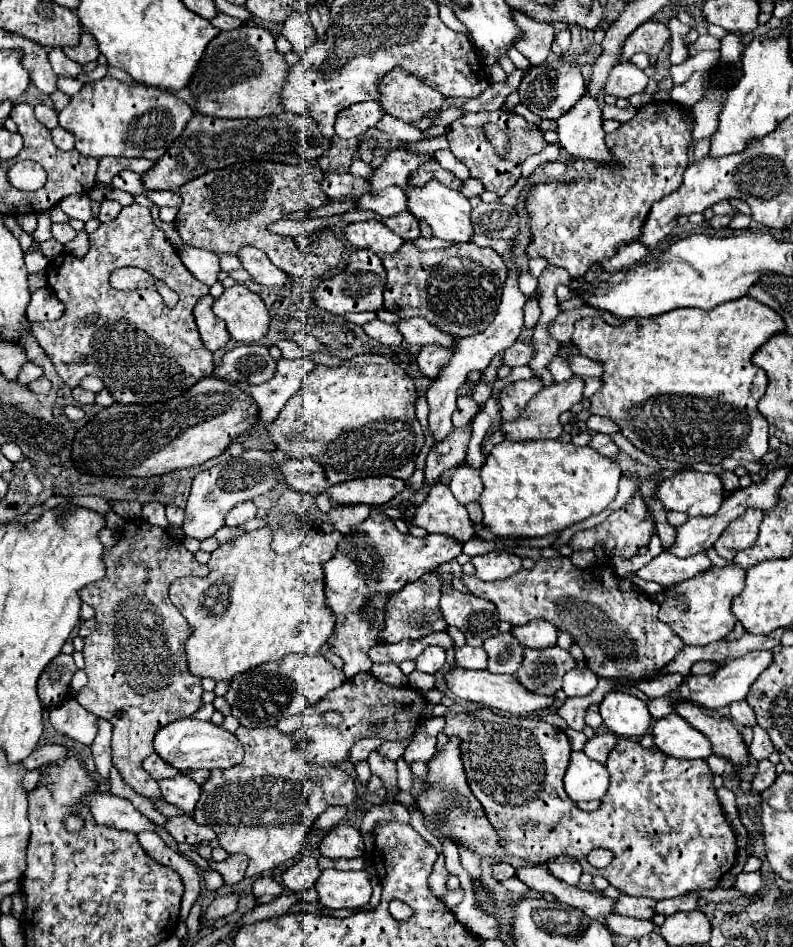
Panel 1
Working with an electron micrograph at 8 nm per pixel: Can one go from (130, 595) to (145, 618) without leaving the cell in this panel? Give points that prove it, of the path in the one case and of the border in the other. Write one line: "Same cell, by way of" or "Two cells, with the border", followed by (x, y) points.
Same cell, by way of (144, 619)

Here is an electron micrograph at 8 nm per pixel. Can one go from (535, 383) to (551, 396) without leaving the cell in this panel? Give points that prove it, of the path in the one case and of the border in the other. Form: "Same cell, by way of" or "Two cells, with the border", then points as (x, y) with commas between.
Two cells, with the border (499, 422), (507, 423), (517, 420), (522, 411), (527, 407), (529, 400), (534, 398), (544, 387)

